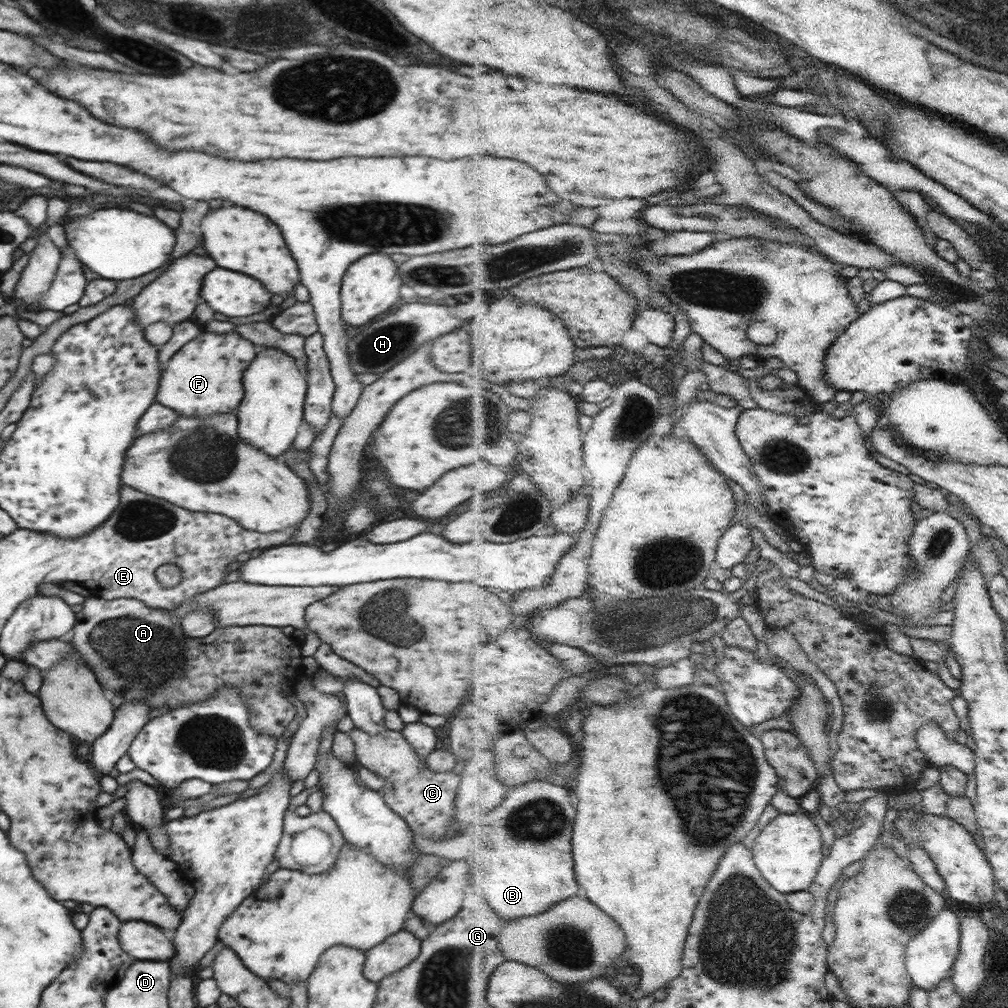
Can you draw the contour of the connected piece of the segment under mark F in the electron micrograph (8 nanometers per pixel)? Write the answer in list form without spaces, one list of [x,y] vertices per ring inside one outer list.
[[[200,334],[170,358],[164,376],[160,378],[156,400],[182,416],[232,414],[243,399],[242,374],[254,356],[256,350],[252,342],[238,334]]]

